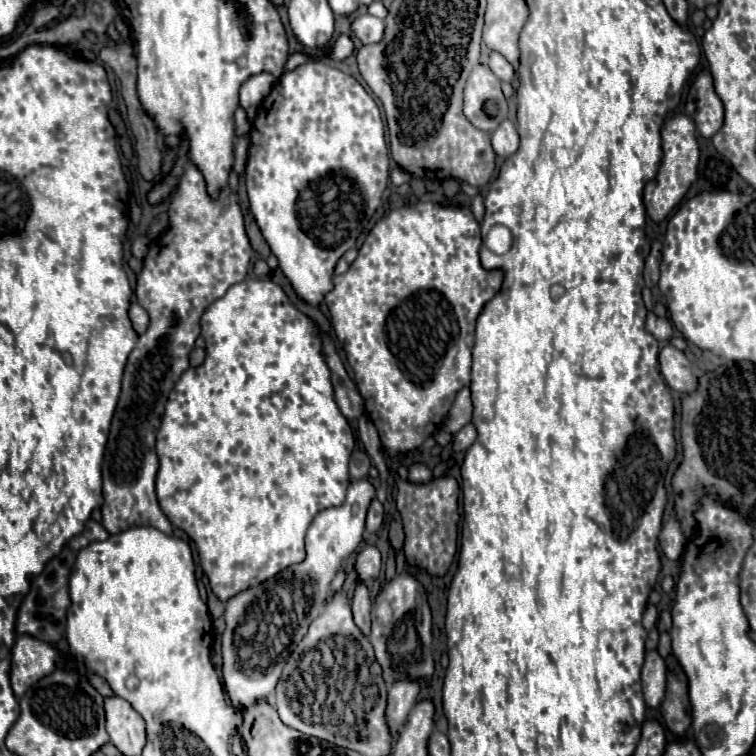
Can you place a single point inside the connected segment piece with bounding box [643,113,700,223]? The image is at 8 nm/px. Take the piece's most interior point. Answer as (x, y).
(678, 168)

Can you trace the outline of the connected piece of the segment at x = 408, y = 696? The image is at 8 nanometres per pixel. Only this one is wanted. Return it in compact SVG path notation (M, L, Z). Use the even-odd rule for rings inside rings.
M397 681L387 693L387 709L385 719L391 735L397 735L401 725L405 723L411 707L417 701L421 685L417 681Z

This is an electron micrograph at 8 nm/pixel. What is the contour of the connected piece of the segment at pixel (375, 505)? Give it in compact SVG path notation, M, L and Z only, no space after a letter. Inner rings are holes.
M375 499L370 504L367 512L367 523L365 523L365 529L369 533L375 533L383 524L383 505Z

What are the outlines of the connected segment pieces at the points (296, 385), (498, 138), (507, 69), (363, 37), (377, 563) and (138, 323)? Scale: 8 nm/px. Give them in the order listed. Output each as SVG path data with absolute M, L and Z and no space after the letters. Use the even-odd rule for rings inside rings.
M245 279L229 287L229 291L213 301L201 315L201 337L205 339L205 361L199 367L189 367L185 375L177 381L173 391L169 393L169 401L165 405L165 415L161 427L157 431L157 457L159 457L159 473L155 481L157 499L163 513L169 521L183 529L197 545L199 563L209 577L209 585L213 593L227 601L233 595L263 583L265 579L275 577L279 571L293 563L301 563L305 559L305 533L313 521L313 517L327 509L337 507L345 501L345 491L349 487L349 457L355 445L351 427L347 419L341 415L331 387L331 373L325 363L323 343L317 325L313 319L303 315L297 307L291 305L285 291L273 283L271 279Z
M505 119L501 123L501 127L497 127L493 133L491 133L491 145L495 149L495 155L497 157L503 157L507 159L509 155L513 155L519 147L519 135L517 135L517 127Z
M491 53L489 57L489 67L493 69L493 73L501 79L511 83L515 79L515 69L511 67L511 63L501 55L501 53Z
M369 13L359 15L351 23L351 33L361 43L377 43L383 39L383 21L379 17L369 15Z
M365 545L357 553L355 571L357 571L359 581L363 581L363 583L375 579L379 575L379 571L381 571L381 553L379 553L379 549L373 547L373 545Z
M133 303L131 307L129 307L129 319L131 319L131 323L133 323L133 329L141 335L145 329L147 329L147 325L149 325L149 315L147 315L147 311L139 305L139 303Z

